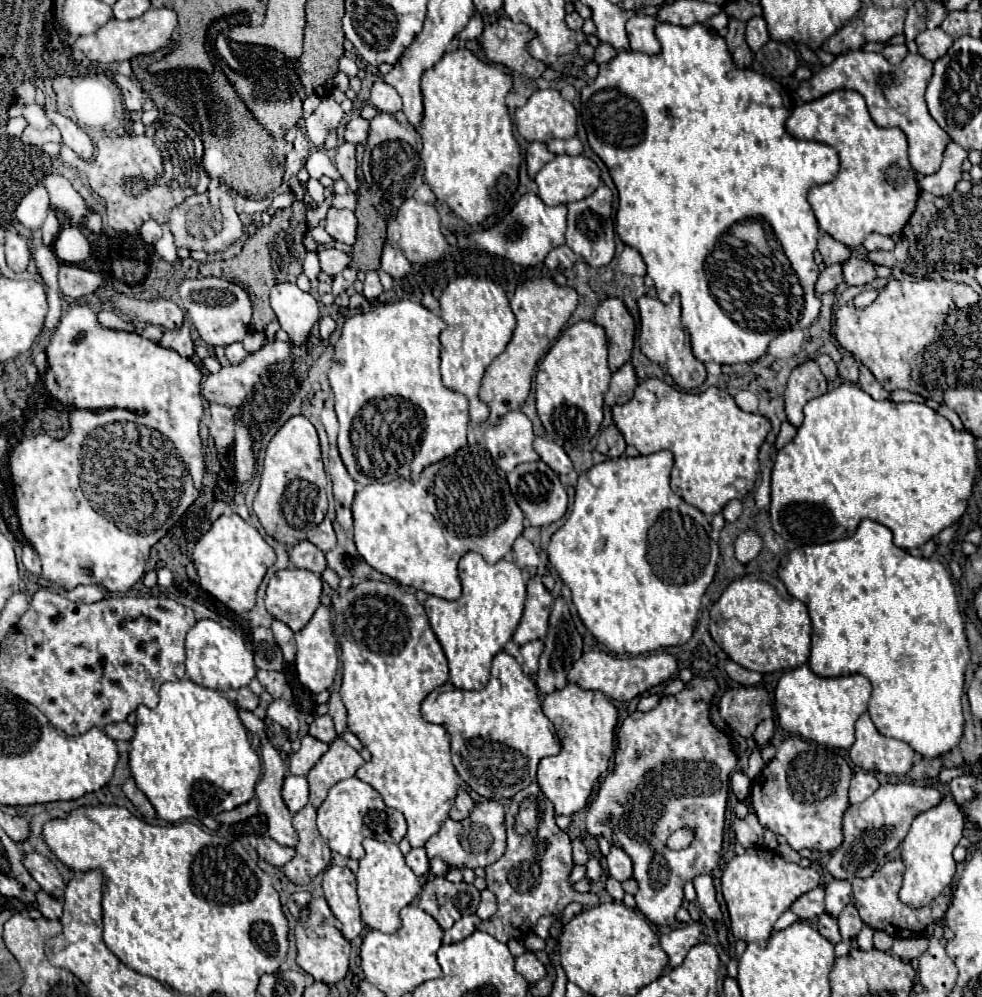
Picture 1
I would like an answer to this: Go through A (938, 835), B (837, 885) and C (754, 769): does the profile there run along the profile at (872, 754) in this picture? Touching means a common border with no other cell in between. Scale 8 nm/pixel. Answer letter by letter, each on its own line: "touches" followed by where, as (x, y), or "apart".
A: apart
B: apart
C: apart

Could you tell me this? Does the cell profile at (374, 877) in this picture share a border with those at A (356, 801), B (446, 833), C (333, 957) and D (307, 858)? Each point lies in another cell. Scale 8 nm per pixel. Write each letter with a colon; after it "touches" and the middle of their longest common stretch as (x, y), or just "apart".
A: touches (378, 840)
B: apart
C: apart
D: apart

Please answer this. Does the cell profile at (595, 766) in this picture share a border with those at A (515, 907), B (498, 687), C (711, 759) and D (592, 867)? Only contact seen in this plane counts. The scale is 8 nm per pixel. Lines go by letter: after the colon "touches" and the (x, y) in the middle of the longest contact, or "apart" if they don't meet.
A: touches (546, 797)
B: touches (556, 736)
C: touches (614, 741)
D: apart

